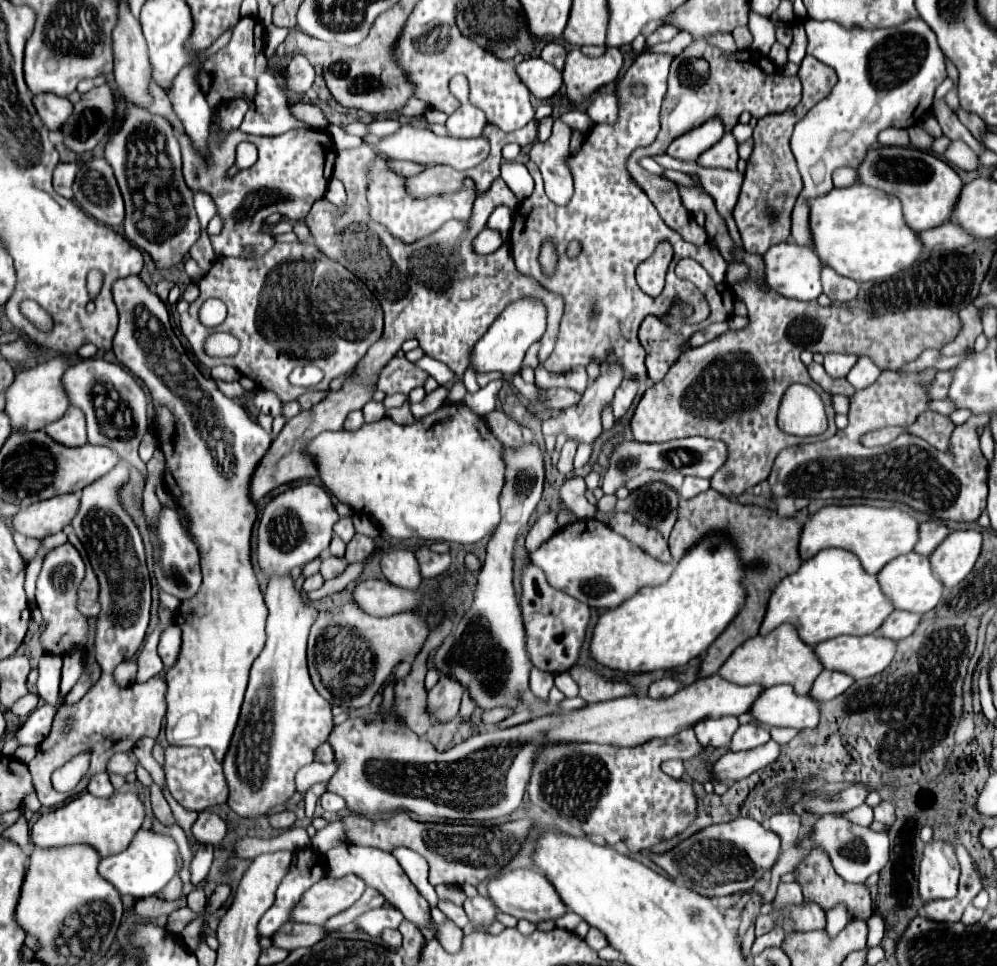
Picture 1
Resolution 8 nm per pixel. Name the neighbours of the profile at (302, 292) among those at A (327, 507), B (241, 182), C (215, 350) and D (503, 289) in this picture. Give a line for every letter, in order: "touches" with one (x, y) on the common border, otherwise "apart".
A: apart
B: touches (231, 256)
C: touches (221, 357)
D: touches (369, 291)

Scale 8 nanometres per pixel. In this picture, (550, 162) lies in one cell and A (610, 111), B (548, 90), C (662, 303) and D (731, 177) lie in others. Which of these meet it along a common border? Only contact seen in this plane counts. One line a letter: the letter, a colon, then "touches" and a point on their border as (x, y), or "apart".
A: apart
B: apart
C: touches (543, 181)
D: apart

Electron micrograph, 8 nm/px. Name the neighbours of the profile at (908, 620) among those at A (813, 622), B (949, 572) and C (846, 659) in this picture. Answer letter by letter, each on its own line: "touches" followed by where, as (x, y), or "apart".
A: touches (884, 620)
B: apart
C: touches (886, 637)

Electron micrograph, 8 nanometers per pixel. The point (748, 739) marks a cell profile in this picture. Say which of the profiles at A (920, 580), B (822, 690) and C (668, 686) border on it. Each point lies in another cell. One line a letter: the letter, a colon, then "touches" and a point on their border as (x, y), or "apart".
A: apart
B: apart
C: apart

